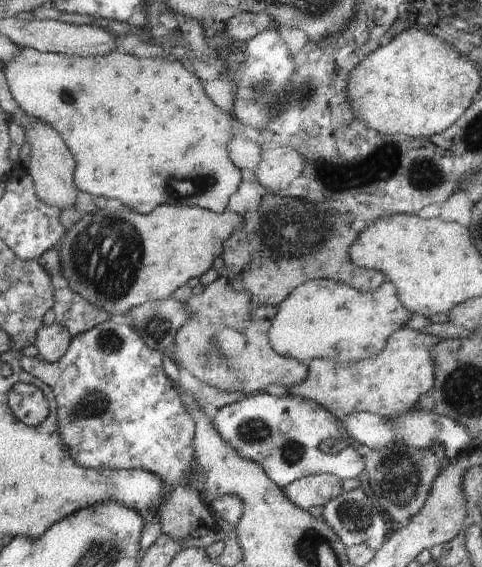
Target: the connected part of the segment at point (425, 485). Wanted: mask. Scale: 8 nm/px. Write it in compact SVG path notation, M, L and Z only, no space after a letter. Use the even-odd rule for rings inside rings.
M349 438L326 439L319 444L319 450L327 454L335 454L345 450L347 447L355 450L364 460L364 477L368 478L369 486L374 494L375 503L380 510L385 510L393 520L403 522L411 520L425 504L433 484L433 481L439 476L441 469L441 460L445 460L444 448L437 444L427 450L411 448L405 446L403 442L395 442L389 448L373 450L364 444Z

